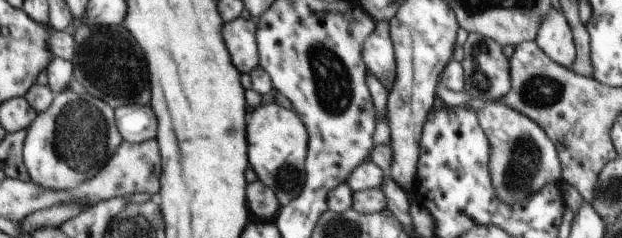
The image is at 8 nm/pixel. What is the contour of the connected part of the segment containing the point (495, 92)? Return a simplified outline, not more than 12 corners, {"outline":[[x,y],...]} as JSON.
{"outline":[[469,33],[465,92],[485,104],[511,91],[502,46]]}

